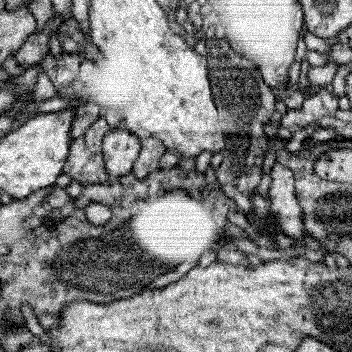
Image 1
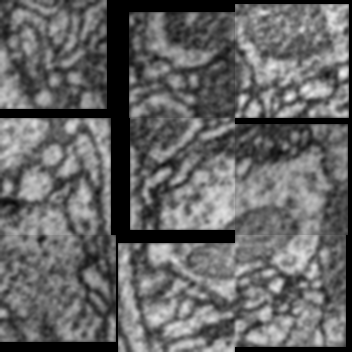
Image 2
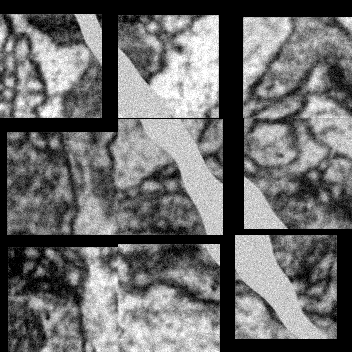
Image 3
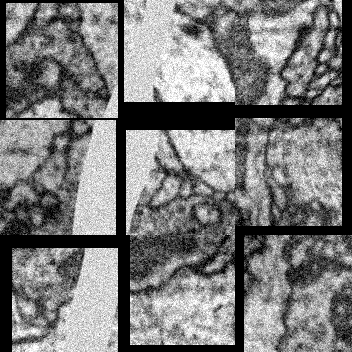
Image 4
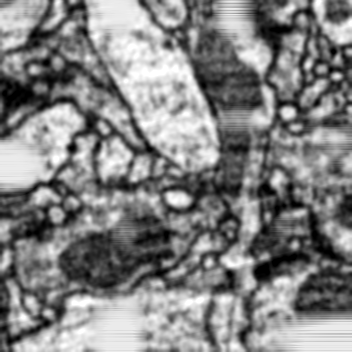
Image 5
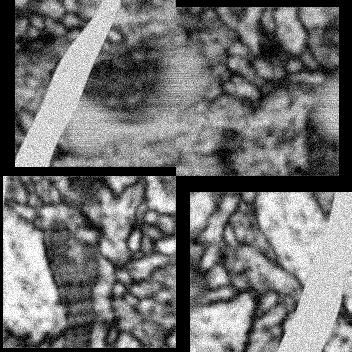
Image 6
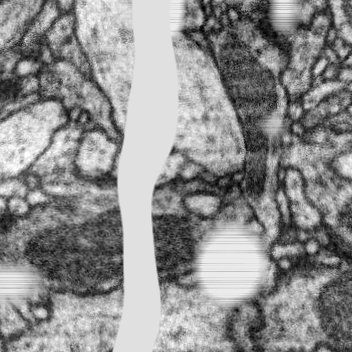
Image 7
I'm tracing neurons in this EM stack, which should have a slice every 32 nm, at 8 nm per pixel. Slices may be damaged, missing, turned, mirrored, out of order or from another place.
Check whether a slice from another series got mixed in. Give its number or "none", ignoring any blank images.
2

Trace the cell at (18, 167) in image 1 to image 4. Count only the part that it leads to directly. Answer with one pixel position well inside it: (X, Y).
(24, 141)

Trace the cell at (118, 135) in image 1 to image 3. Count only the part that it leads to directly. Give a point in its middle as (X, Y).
(267, 143)

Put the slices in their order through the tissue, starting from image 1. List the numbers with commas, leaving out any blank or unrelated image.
1, 6, 7, 5, 4, 3

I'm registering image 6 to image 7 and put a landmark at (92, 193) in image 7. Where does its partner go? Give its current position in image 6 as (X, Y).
(130, 23)

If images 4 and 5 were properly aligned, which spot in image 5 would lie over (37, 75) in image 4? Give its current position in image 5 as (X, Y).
(50, 76)

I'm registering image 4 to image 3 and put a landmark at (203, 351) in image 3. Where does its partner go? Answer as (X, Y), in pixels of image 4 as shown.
(158, 335)

